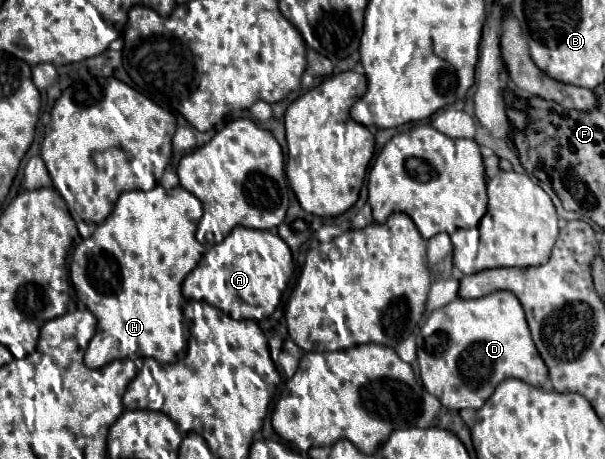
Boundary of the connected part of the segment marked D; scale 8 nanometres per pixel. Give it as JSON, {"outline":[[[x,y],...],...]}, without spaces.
{"outline":[[[500,290],[476,300],[456,298],[448,306],[434,310],[420,332],[424,336],[424,346],[418,349],[419,376],[424,388],[434,394],[448,410],[478,410],[492,396],[494,388],[506,378],[518,378],[532,386],[544,386],[544,380],[548,378],[548,368],[532,342],[522,306],[512,292]]]}

